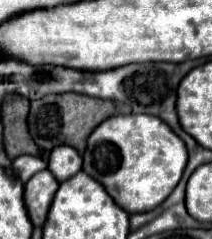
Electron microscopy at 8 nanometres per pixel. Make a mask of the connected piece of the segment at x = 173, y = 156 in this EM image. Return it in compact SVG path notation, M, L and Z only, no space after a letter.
M115 115L105 119L87 141L83 171L97 179L127 213L143 213L161 205L179 183L187 165L185 143L159 117Z

